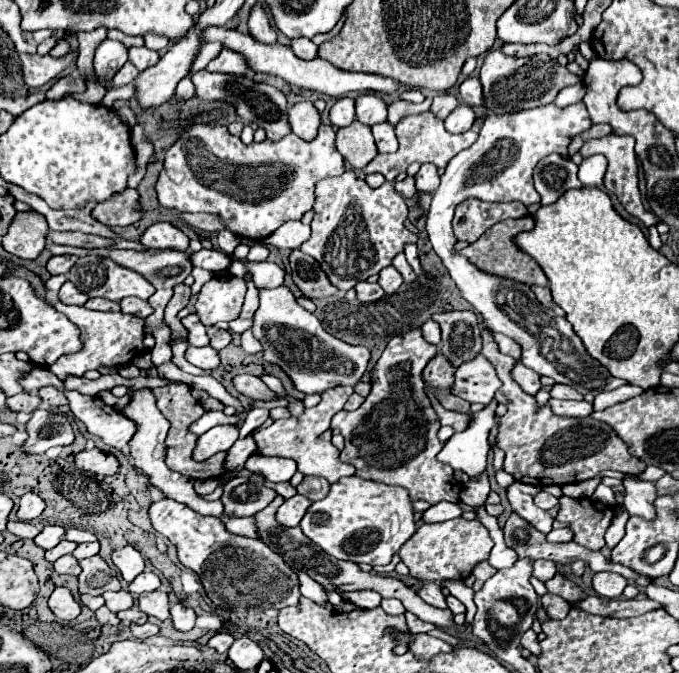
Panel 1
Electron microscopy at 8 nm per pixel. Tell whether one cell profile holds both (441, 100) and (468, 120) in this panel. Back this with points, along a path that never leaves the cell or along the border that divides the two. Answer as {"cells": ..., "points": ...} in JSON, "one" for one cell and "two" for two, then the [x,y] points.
{"cells":"two","points":[[443,119],[446,119],[450,115],[450,112],[453,112],[460,105],[460,102]]}

